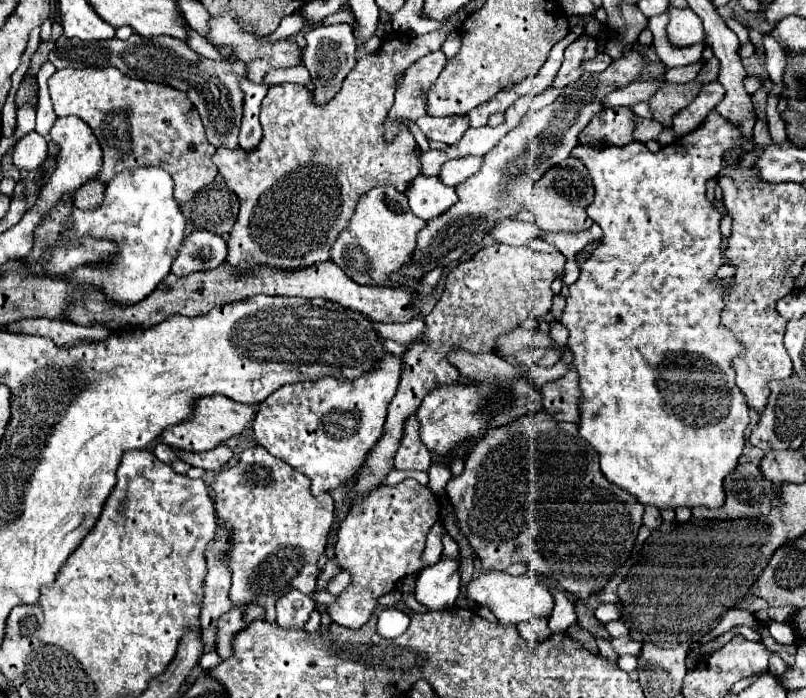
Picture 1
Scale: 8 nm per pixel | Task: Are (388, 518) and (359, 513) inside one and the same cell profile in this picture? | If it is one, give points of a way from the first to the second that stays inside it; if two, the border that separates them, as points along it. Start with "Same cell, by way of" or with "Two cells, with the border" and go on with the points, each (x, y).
Same cell, by way of (370, 504), (358, 512)

